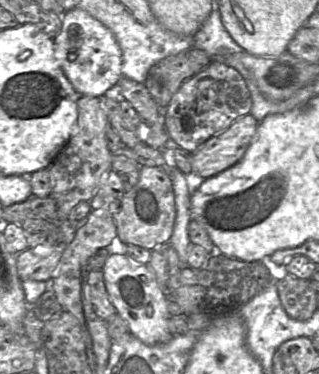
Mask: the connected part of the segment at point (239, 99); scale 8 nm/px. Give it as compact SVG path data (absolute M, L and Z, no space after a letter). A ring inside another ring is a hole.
M212 60L202 71L187 79L164 109L170 140L193 153L212 136L226 130L238 118L249 114L252 98L244 77L233 67Z

